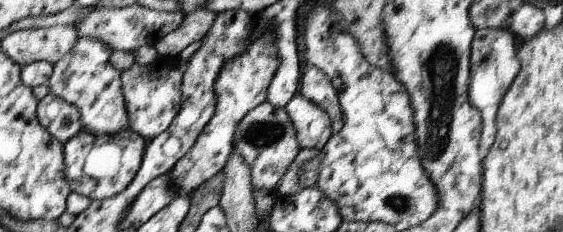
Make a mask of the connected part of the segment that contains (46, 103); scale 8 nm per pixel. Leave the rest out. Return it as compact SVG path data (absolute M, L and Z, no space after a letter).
M51 92L38 101L36 115L41 126L44 126L61 146L83 130L79 109Z

